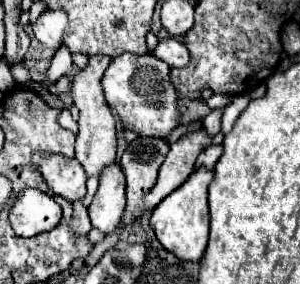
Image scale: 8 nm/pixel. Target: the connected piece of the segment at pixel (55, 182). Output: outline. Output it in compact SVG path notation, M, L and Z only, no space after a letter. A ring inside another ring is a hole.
M35 151L31 163L33 163L33 169L43 175L47 187L53 193L69 201L75 201L75 197L85 197L87 177L77 159L69 159L63 155L47 155L45 151Z

